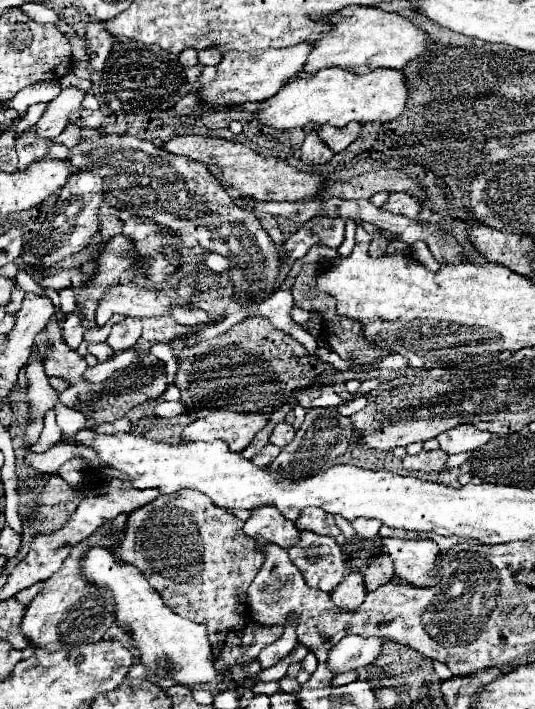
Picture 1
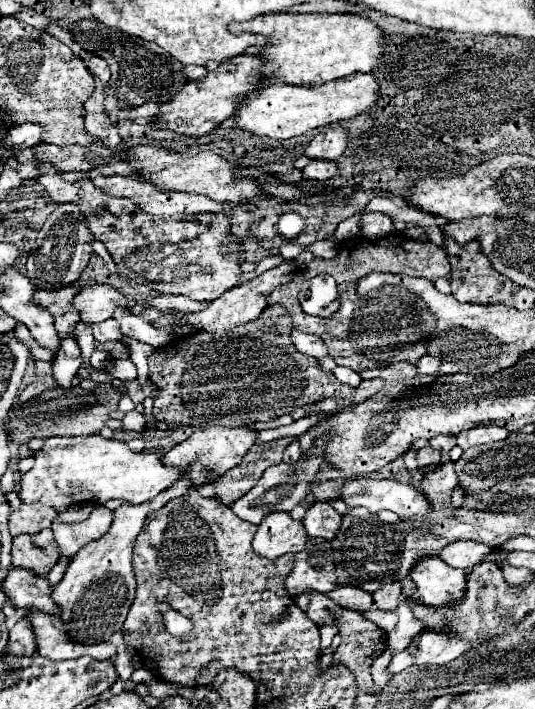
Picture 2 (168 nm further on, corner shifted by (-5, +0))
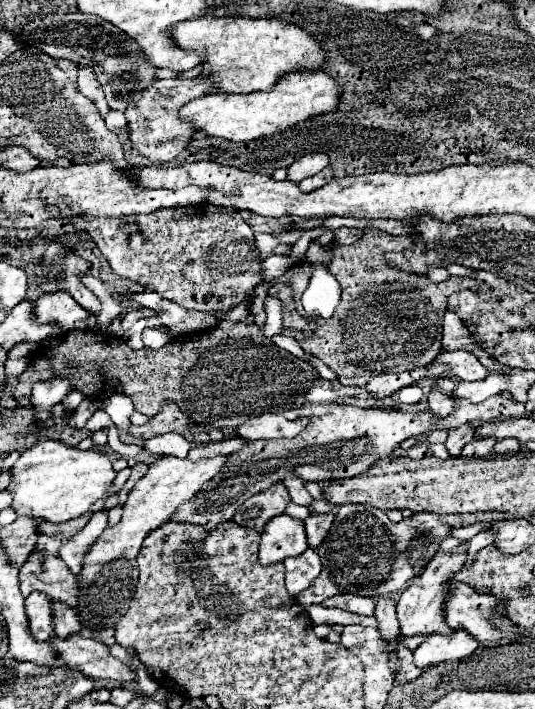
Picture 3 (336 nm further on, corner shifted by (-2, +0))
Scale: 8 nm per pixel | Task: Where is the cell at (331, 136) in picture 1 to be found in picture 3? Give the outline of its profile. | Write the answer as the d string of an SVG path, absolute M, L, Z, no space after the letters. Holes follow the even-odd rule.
M312 152L312 154L304 154L302 158L298 158L290 168L288 168L288 180L300 182L306 176L318 174L320 170L324 170L330 164L328 154L324 152Z

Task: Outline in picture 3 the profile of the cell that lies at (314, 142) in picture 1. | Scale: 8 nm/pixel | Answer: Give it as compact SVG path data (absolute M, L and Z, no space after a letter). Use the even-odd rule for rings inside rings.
M326 166L320 174L314 174L314 176L308 176L308 178L304 178L298 186L300 186L300 190L302 192L312 192L312 190L316 190L316 188L322 188L322 186L326 186L330 180L334 178L334 174L332 174L332 168L330 166Z

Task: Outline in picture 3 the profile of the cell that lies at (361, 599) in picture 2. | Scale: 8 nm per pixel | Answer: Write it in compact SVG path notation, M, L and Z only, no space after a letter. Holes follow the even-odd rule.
M338 594L334 598L328 598L326 602L322 602L322 606L326 608L340 608L340 610L348 610L360 616L372 616L376 600L368 598L368 596L354 596L354 594Z

